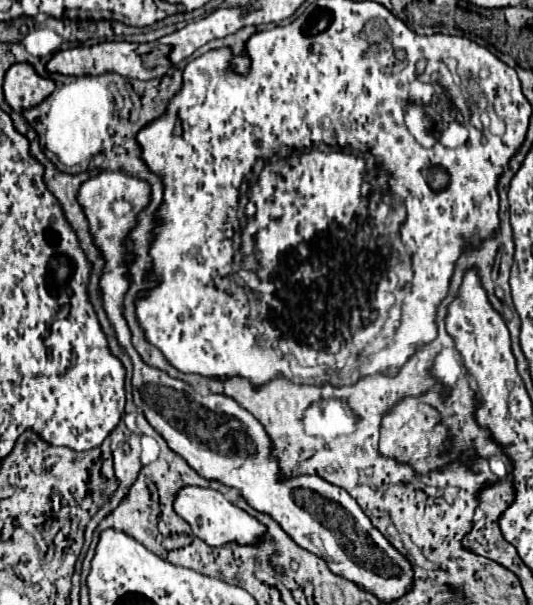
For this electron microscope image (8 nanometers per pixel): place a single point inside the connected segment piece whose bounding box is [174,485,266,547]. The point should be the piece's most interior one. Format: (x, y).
(212, 517)

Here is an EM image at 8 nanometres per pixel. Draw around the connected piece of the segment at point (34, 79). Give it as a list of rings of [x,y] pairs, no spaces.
[[[16,63],[6,71],[4,97],[16,113],[40,105],[52,91],[54,83],[36,75],[36,71],[28,63]]]

